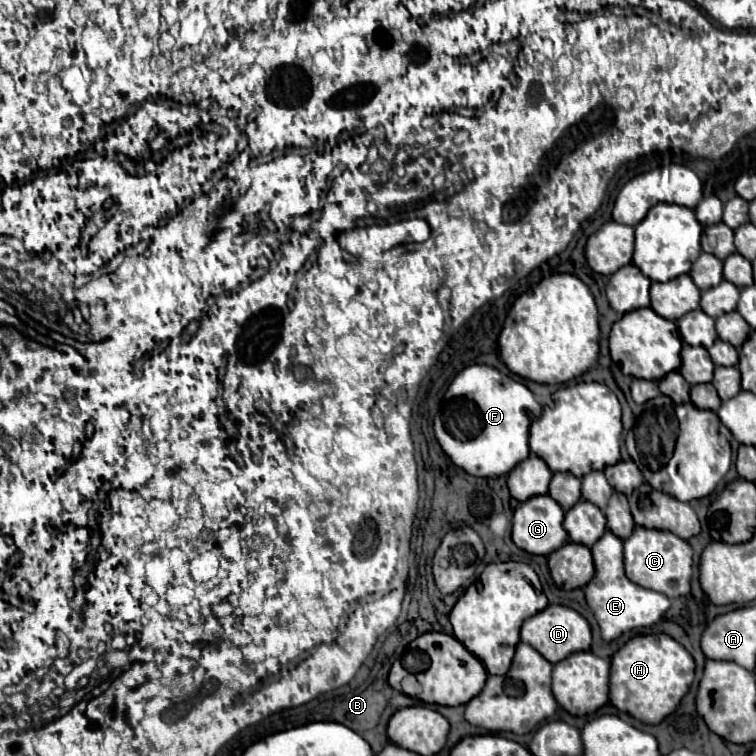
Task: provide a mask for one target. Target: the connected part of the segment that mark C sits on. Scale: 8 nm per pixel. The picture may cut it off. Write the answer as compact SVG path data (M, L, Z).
M635 527L631 537L625 539L625 573L633 583L645 589L659 591L669 599L681 597L691 589L691 571L693 551L689 543L669 531Z

